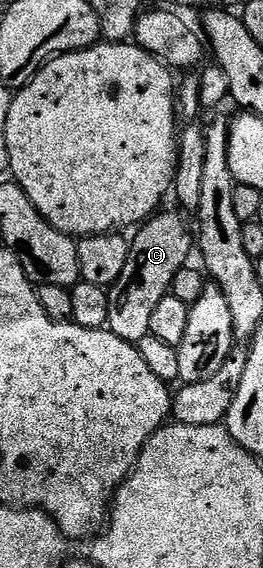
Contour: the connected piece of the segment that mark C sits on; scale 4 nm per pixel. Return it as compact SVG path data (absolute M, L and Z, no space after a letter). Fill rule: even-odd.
M159 211L150 217L133 233L130 240L128 263L125 264L120 278L108 289L108 322L106 328L116 338L124 338L124 342L137 346L140 338L150 335L152 314L156 305L163 298L171 295L170 287L180 269L187 267L190 251L196 248L196 236L190 224L181 211Z

